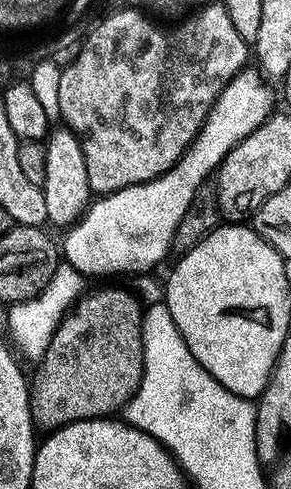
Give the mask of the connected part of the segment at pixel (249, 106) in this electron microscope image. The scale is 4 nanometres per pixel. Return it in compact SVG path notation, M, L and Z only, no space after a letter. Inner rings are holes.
M245 68L237 72L212 105L199 137L174 168L153 182L127 186L97 197L79 222L67 227L64 242L62 238L63 261L85 276L140 274L154 269L167 256L168 249L173 249L178 224L192 207L194 196L207 183L204 181L219 171L225 156L235 146L272 117L272 90L267 84L259 69Z

